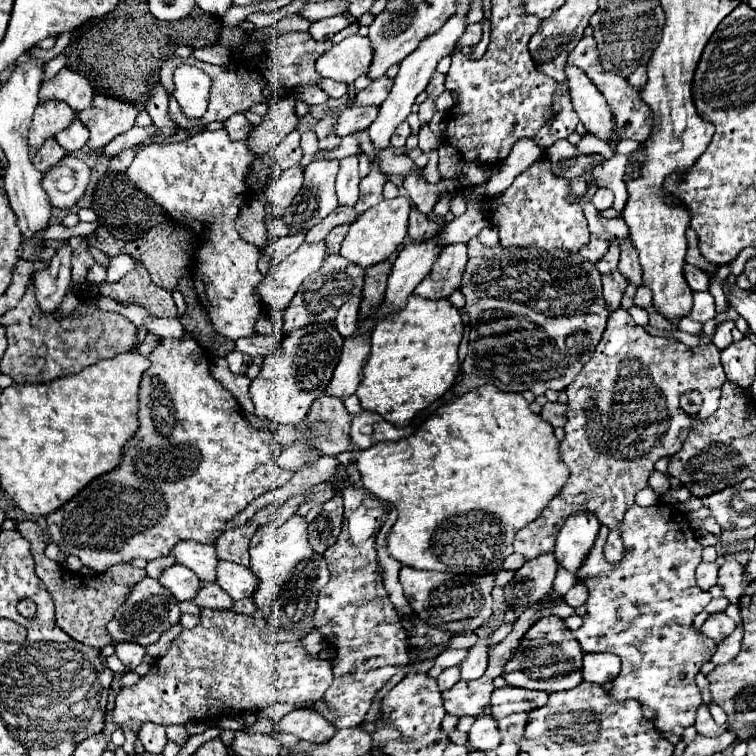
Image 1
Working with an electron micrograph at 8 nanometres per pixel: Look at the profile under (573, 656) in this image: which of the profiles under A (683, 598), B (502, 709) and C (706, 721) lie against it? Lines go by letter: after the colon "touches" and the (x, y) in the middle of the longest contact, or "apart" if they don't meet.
A: touches (578, 642)
B: touches (528, 688)
C: apart

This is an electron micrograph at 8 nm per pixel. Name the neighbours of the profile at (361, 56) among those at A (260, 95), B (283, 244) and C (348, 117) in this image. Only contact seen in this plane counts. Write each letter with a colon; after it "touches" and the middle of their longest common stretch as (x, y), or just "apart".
A: touches (317, 59)
B: apart
C: apart

